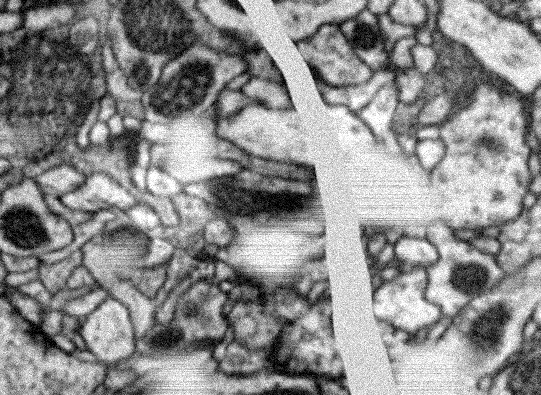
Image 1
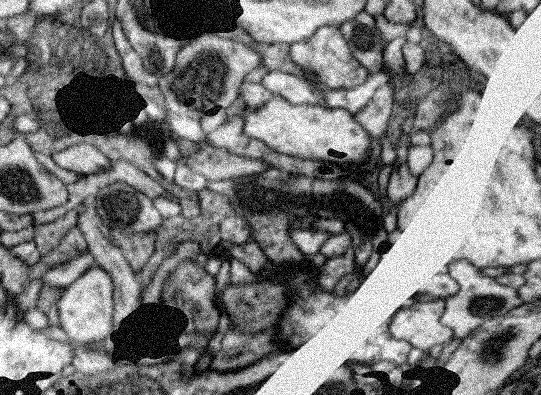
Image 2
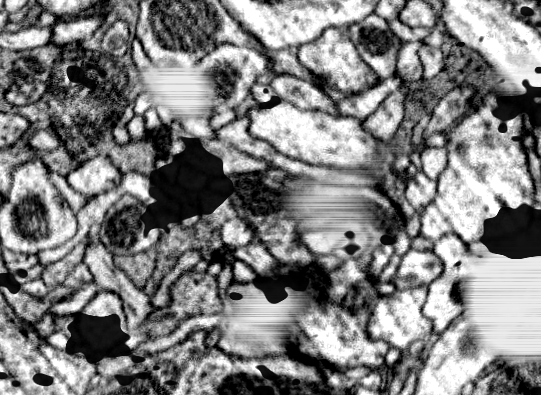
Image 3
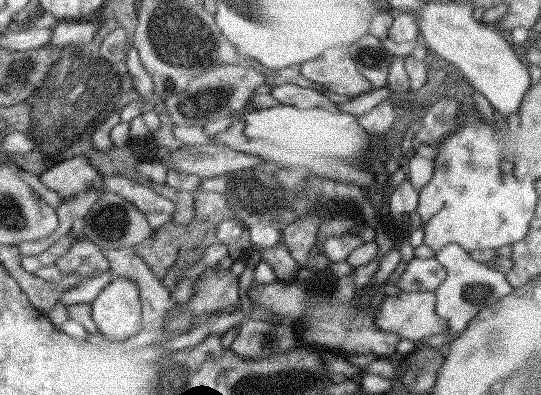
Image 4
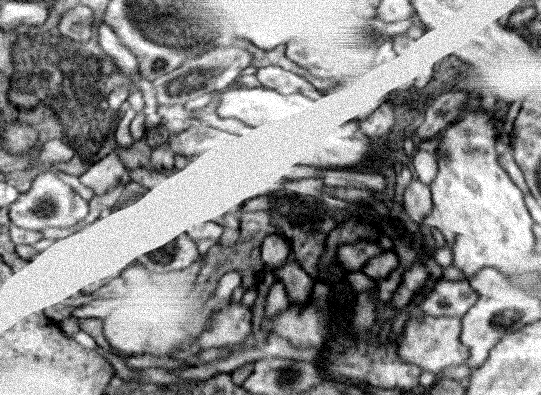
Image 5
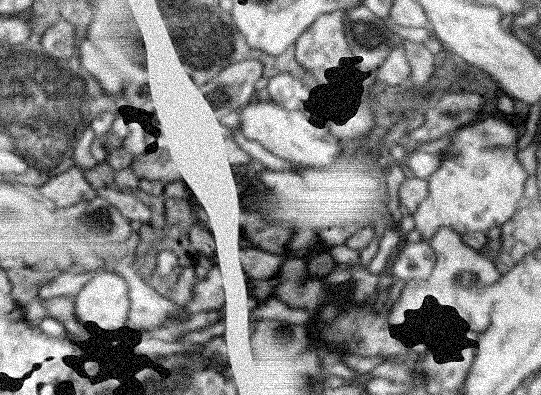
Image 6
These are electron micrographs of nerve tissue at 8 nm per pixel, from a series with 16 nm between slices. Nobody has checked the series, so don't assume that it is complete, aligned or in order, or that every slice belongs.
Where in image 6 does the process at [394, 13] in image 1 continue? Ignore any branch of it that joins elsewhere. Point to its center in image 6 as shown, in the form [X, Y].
[409, 13]

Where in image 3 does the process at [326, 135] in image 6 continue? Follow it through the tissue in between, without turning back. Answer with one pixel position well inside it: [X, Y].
[318, 140]

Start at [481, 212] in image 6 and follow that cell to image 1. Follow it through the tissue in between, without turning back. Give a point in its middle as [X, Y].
[483, 181]

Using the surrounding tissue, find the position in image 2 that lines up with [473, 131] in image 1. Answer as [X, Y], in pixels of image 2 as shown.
[459, 138]

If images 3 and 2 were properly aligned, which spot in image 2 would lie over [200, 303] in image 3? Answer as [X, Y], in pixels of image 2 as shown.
[195, 314]

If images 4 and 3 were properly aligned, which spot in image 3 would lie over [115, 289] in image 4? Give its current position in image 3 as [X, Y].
[100, 300]

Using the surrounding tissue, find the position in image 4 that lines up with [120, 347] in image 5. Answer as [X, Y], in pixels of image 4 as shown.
[112, 331]

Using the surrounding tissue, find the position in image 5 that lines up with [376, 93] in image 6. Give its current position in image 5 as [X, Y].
[390, 98]

